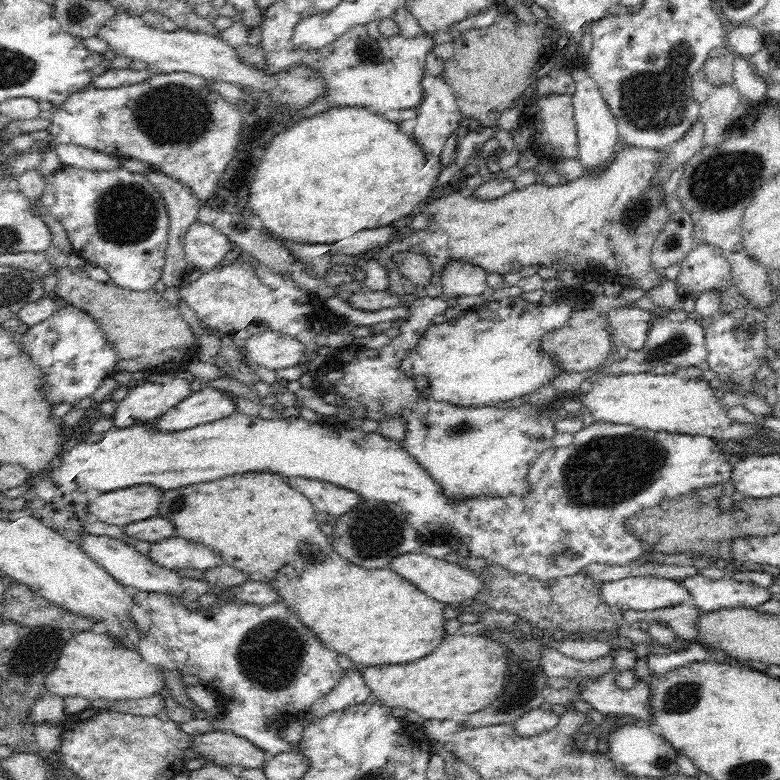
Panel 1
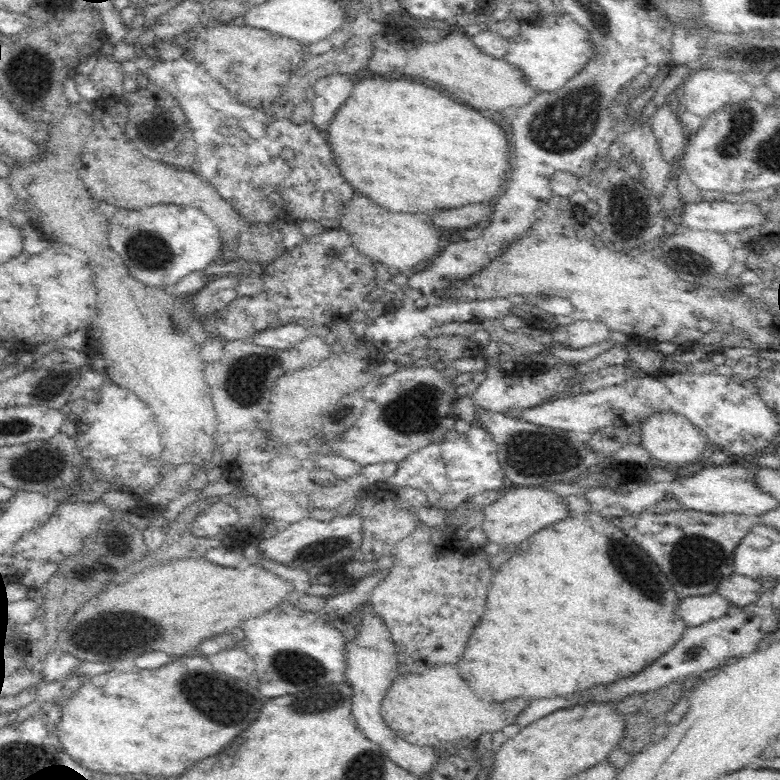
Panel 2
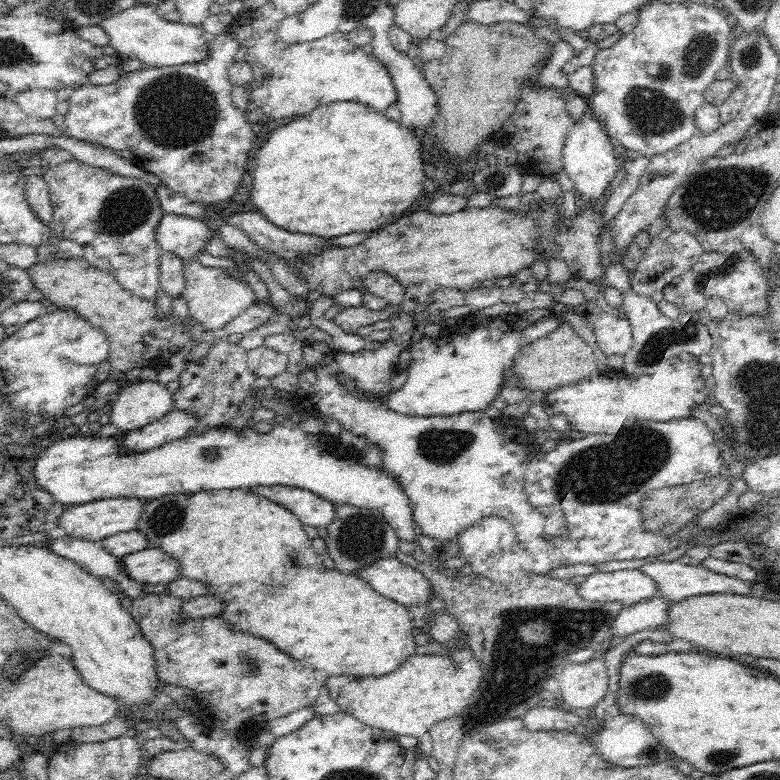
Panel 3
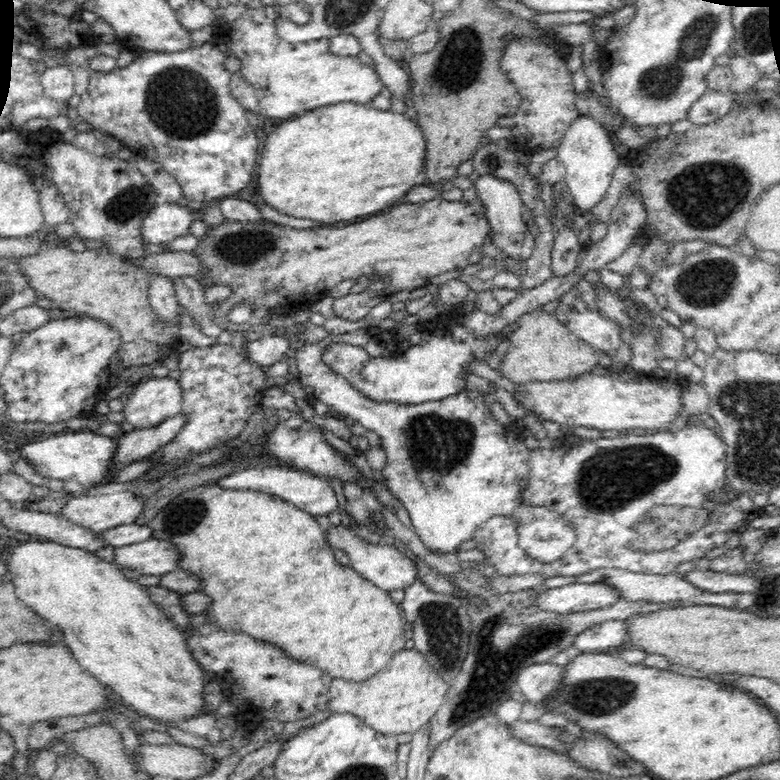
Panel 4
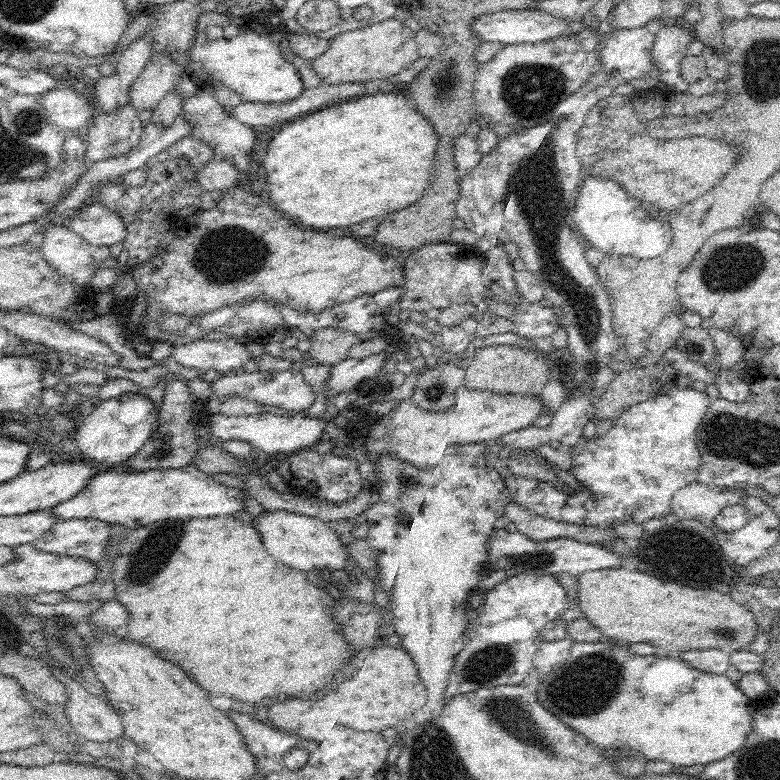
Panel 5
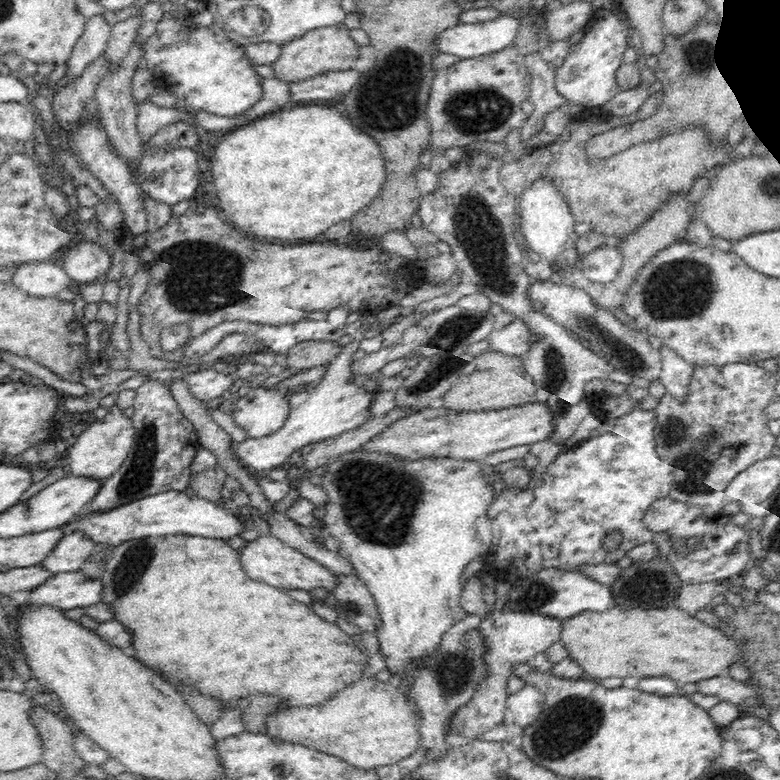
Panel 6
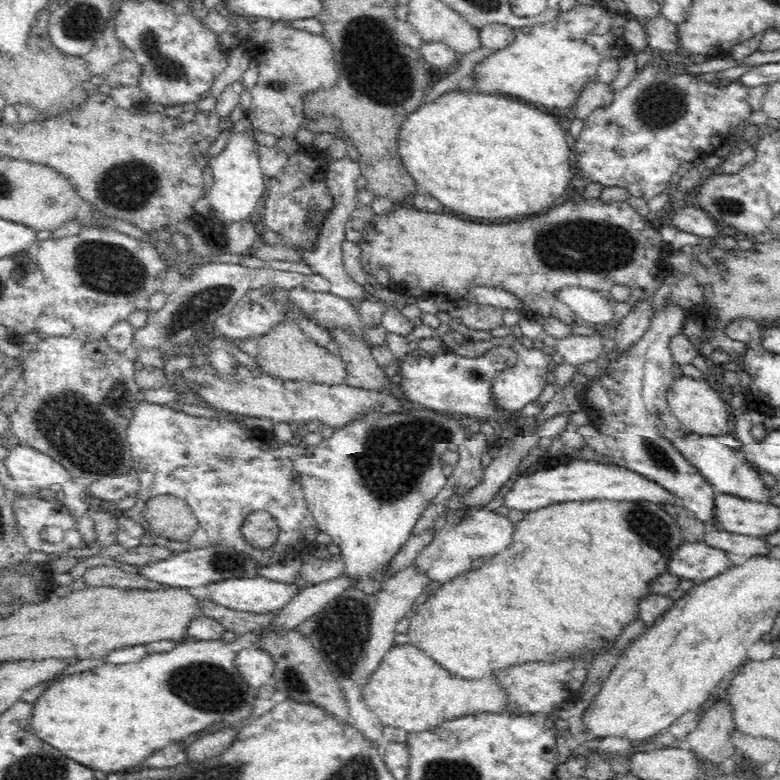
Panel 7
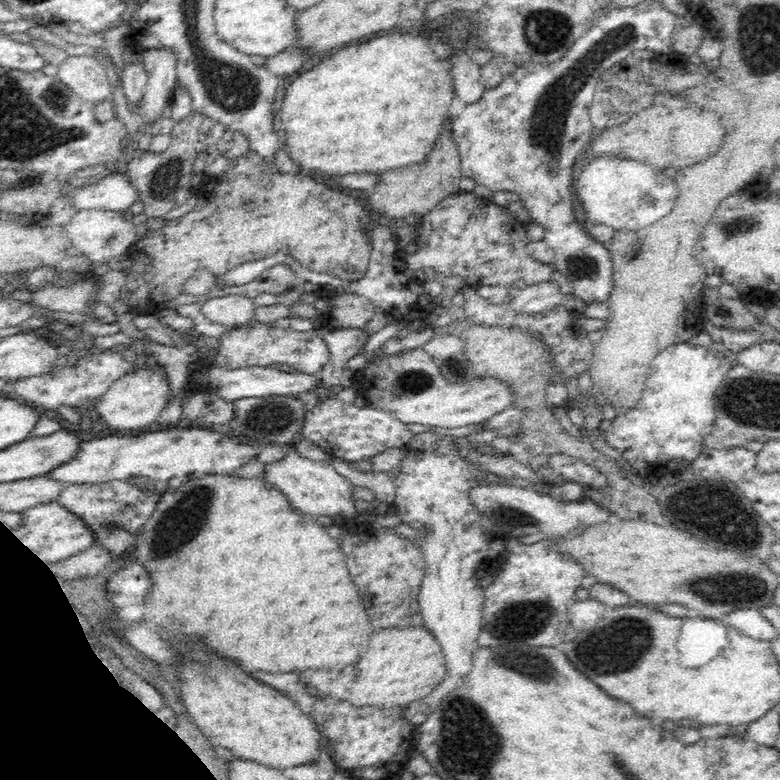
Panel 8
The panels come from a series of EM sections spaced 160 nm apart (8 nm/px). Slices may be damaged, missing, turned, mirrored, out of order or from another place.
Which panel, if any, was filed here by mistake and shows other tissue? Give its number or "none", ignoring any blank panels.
none

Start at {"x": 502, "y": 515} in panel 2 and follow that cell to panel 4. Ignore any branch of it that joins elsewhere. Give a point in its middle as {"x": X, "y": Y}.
{"x": 387, "y": 568}

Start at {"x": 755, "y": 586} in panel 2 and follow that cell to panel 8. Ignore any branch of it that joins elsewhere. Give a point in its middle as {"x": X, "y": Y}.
{"x": 96, "y": 560}

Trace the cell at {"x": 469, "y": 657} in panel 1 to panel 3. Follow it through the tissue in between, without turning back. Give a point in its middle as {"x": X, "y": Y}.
{"x": 423, "y": 698}

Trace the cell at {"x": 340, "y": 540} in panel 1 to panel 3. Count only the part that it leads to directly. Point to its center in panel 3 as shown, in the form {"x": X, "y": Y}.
{"x": 359, "y": 536}

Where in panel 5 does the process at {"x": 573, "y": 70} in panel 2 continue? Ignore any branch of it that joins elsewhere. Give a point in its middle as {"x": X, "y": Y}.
{"x": 251, "y": 64}

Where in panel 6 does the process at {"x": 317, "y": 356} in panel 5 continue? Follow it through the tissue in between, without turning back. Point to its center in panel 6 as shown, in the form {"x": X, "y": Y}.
{"x": 302, "y": 357}

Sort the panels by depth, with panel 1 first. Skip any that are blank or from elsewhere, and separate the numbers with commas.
1, 3, 4, 7, 6, 5, 8, 2

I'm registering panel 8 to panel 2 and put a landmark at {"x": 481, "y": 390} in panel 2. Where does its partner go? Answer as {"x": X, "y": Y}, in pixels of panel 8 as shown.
{"x": 320, "y": 357}

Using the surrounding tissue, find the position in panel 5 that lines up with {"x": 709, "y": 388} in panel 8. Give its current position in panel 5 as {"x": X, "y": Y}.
{"x": 691, "y": 431}

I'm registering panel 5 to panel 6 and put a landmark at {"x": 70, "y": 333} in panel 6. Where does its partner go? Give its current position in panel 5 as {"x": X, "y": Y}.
{"x": 89, "y": 297}

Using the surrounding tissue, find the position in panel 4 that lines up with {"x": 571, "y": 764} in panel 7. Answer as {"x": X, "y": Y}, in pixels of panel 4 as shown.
{"x": 254, "y": 771}

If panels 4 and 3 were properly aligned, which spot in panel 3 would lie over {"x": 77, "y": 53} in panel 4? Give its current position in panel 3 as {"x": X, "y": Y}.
{"x": 63, "y": 74}

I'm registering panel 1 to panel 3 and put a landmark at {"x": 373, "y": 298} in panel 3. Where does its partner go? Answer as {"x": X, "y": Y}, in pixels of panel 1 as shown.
{"x": 388, "y": 286}

